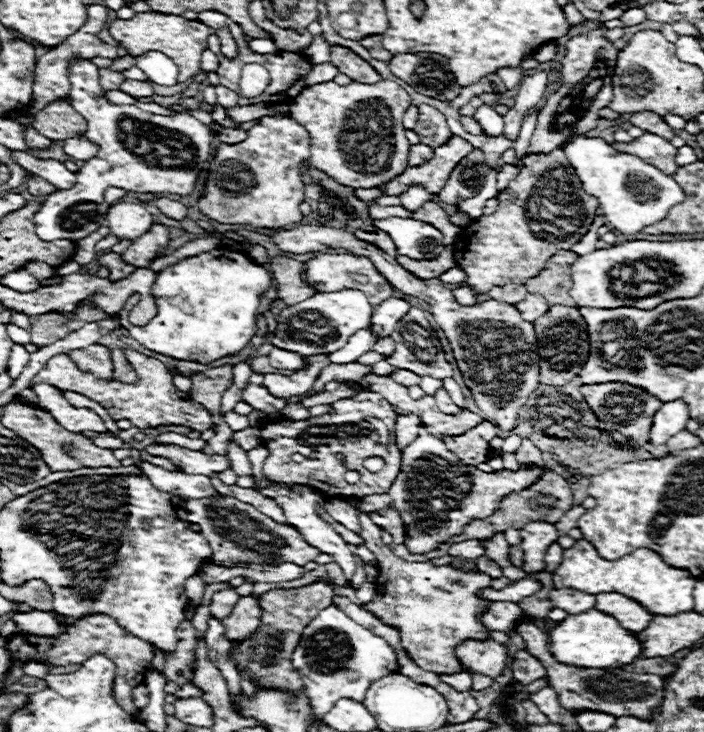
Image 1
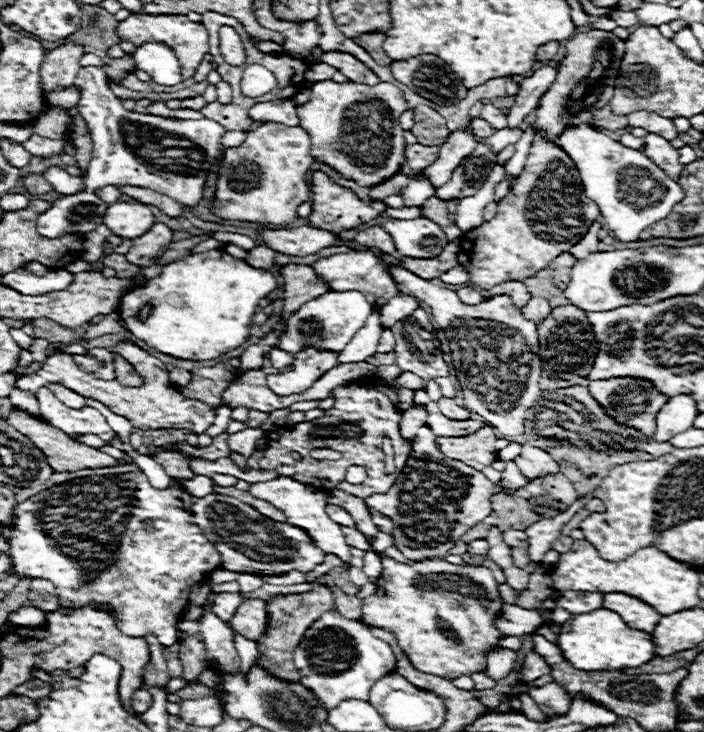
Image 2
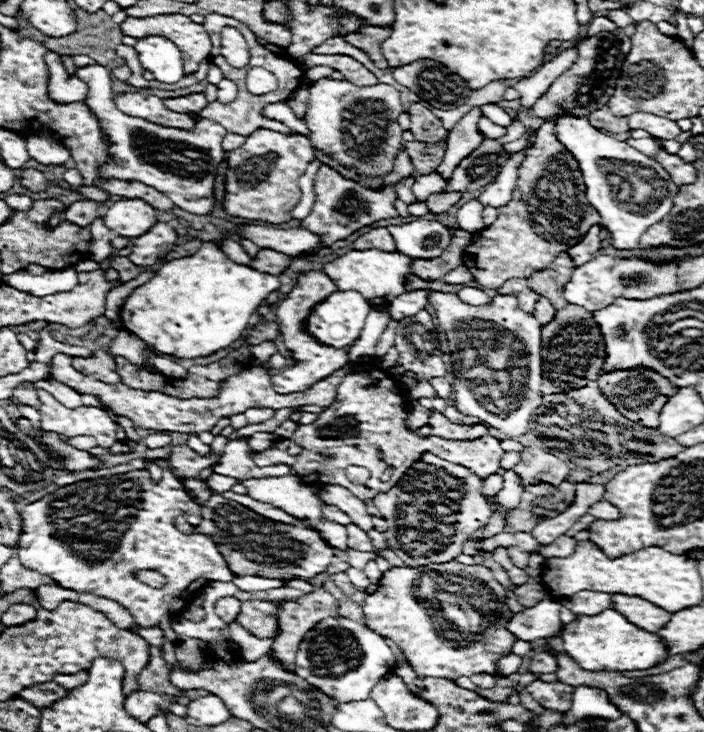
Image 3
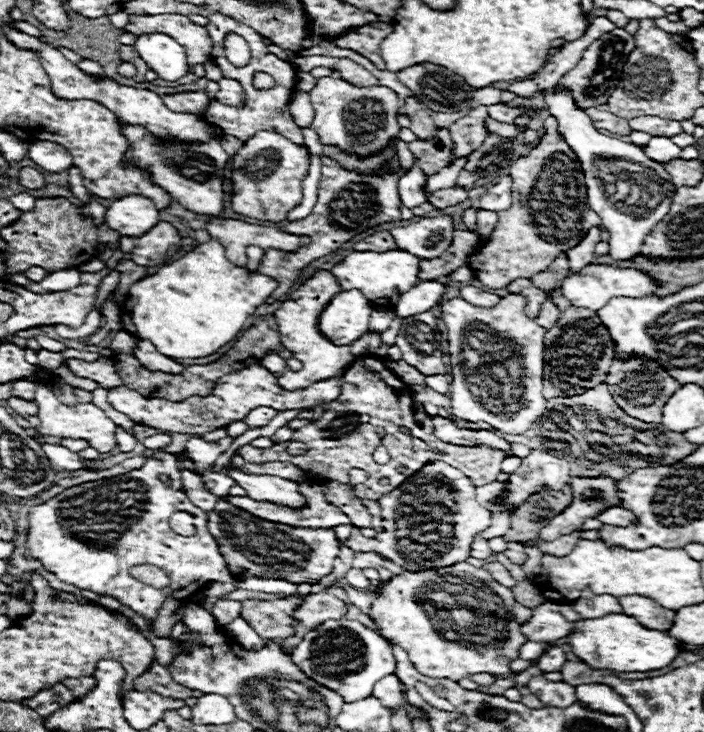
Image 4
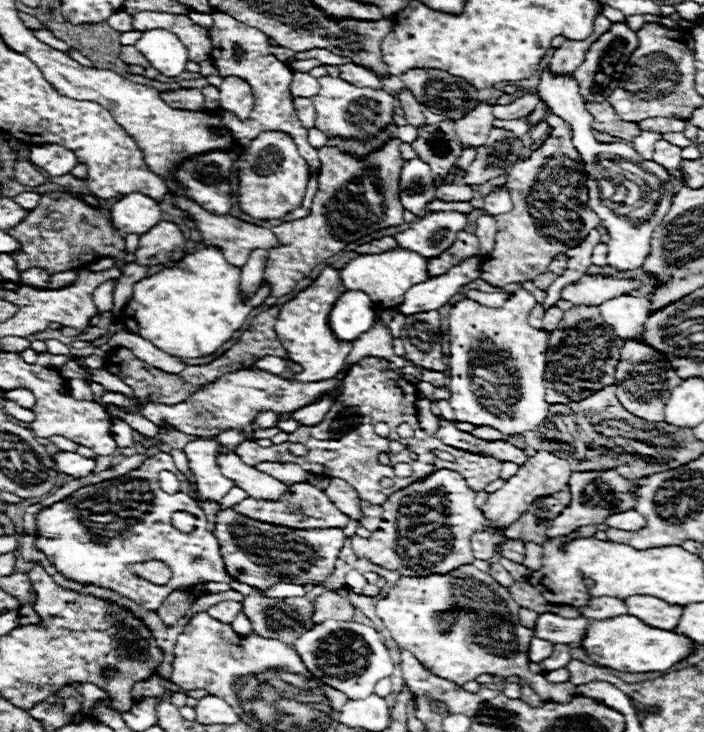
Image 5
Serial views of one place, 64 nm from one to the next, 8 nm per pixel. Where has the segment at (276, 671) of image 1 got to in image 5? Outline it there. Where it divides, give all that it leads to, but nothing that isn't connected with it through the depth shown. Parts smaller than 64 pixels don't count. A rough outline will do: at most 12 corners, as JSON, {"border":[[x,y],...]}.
{"border":[[326,592],[314,600],[314,622],[352,620],[354,606]]}

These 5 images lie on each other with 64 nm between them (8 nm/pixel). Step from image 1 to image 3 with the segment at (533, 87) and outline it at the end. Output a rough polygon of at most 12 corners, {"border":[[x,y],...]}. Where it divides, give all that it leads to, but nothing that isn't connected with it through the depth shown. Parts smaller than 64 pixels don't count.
{"border":[[576,46],[562,50],[514,88],[522,108],[548,92],[576,62]]}

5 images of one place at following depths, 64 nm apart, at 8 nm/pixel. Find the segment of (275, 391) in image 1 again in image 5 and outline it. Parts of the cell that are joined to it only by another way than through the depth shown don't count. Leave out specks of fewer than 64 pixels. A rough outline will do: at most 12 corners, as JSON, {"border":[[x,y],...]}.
{"border":[[340,272],[322,274],[280,306],[276,334],[320,382],[344,370],[352,342],[328,326],[346,292]]}

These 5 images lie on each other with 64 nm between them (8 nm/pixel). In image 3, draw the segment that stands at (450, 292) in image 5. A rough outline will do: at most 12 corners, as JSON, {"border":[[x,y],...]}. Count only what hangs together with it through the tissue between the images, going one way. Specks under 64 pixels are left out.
{"border":[[432,286],[396,296],[388,306],[392,320],[416,316],[430,304]]}

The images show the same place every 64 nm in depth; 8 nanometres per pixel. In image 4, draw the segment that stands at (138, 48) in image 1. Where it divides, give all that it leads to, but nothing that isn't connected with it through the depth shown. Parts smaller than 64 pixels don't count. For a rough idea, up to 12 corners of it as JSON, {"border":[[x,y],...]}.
{"border":[[132,14],[126,30],[172,34],[186,46],[188,66],[210,58],[206,28],[182,14]]}

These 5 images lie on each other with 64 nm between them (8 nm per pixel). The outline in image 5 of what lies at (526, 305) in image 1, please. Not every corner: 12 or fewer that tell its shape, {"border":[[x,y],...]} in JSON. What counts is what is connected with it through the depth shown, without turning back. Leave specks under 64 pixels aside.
{"border":[[556,306],[542,318],[546,330],[556,330],[562,312]]}

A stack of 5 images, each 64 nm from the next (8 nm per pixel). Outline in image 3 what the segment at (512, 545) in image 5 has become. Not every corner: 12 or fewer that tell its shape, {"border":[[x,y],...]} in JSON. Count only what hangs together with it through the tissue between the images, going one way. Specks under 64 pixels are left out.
{"border":[[518,546],[508,548],[508,556],[518,568],[528,566],[530,554]]}

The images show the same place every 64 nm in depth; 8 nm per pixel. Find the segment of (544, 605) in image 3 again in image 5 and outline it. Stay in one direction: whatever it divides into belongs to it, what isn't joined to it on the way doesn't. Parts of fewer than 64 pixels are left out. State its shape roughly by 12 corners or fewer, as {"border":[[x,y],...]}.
{"border":[[540,614],[536,638],[578,646],[590,620]]}

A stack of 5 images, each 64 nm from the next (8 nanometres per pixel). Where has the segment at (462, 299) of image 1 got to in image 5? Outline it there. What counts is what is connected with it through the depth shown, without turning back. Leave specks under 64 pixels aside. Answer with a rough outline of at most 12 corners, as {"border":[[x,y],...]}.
{"border":[[470,290],[468,298],[484,306],[504,306],[514,292]]}

